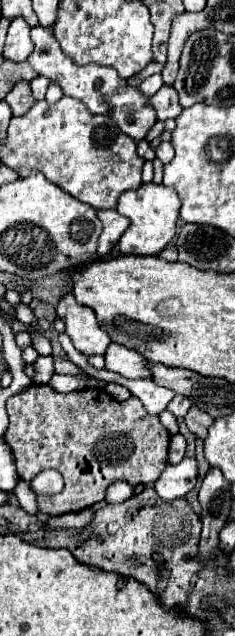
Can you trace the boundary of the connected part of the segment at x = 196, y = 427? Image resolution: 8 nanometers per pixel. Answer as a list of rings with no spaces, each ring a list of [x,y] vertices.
[[[192,406],[190,408],[190,412],[186,414],[186,426],[188,426],[188,430],[194,434],[194,436],[198,436],[198,438],[206,438],[206,434],[208,434],[208,428],[210,428],[210,424],[214,422],[214,418],[210,418],[210,414],[206,414],[206,412],[202,412],[200,408],[196,408],[196,406]]]

